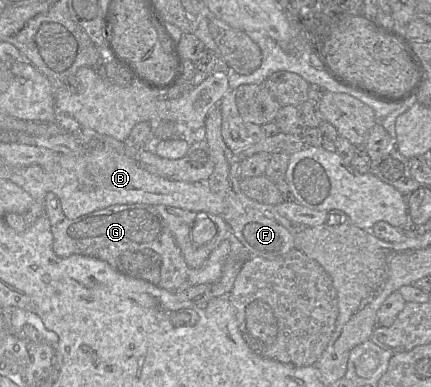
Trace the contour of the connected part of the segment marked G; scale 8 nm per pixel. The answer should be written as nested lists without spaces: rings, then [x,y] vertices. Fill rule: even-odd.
[[[48,193],[43,207],[51,225],[53,251],[58,257],[75,254],[89,256],[107,262],[124,275],[145,280],[171,292],[187,288],[191,268],[186,264],[167,223],[153,205],[113,205],[77,219],[68,219],[58,197]]]

